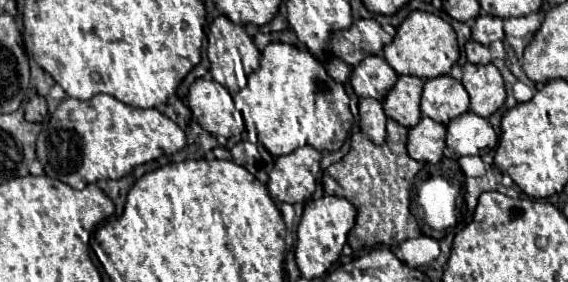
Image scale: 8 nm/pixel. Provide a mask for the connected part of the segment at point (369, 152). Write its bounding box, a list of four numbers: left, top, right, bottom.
[322,119,422,250]

